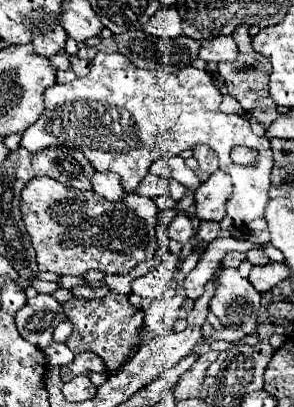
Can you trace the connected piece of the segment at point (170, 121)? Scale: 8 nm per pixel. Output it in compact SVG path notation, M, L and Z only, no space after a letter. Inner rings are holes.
M98 53L92 61L90 73L86 77L80 77L72 83L64 85L52 85L44 91L46 97L46 109L40 115L40 119L26 127L22 133L20 145L24 145L26 151L42 151L48 147L70 147L82 151L92 167L100 171L114 171L120 175L120 183L128 191L136 191L140 181L146 177L150 165L158 160L170 159L174 155L180 155L184 149L194 149L198 143L208 145L218 153L220 169L228 173L234 181L234 193L228 201L228 217L234 219L234 227L242 233L250 231L262 231L266 229L264 209L270 201L268 189L270 189L270 171L272 171L272 149L270 141L266 137L258 137L252 133L248 119L242 115L226 115L220 111L222 93L213 83L213 78L208 71L200 71L194 67L184 67L176 73L166 71L146 71L138 69L128 57L120 53ZM236 145L244 145L250 149L256 149L258 163L250 167L240 167L230 161L230 149Z

